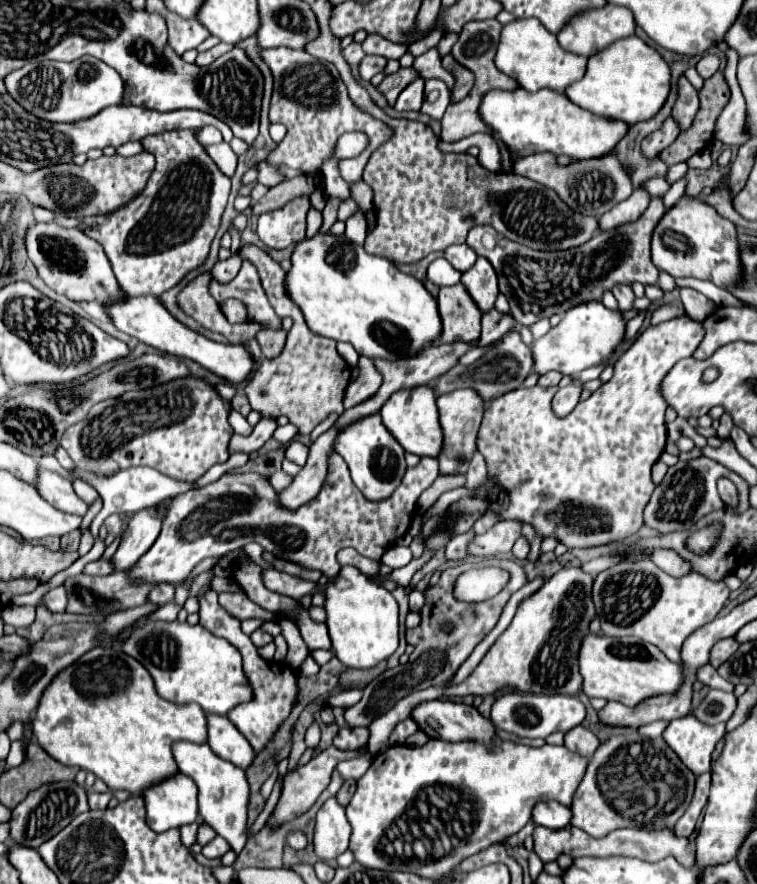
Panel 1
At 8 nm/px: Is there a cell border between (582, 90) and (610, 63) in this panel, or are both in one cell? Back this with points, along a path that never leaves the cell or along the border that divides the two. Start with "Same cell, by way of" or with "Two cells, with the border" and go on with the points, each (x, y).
Same cell, by way of (592, 87)

